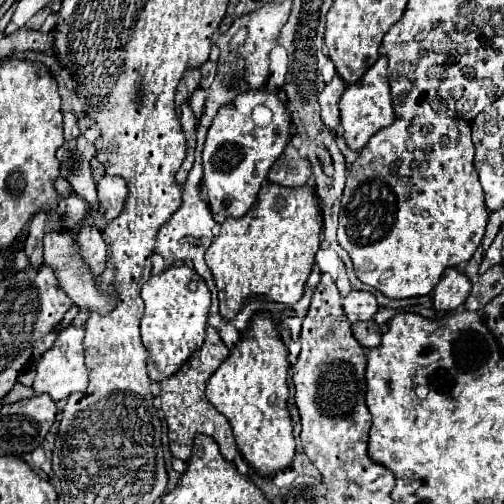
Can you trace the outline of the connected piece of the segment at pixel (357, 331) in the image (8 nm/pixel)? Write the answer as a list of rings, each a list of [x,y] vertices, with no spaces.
[[[374,320],[354,324],[354,326],[352,326],[352,332],[354,332],[356,340],[358,340],[364,348],[376,348],[376,346],[380,346],[382,332],[380,332],[380,328],[378,328],[378,324],[376,324]]]

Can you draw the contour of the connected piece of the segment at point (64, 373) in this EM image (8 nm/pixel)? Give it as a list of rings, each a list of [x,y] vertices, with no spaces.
[[[68,326],[54,342],[54,346],[42,354],[42,360],[36,364],[34,392],[48,392],[54,402],[68,398],[74,392],[84,392],[88,386],[88,370],[84,364],[84,326]]]

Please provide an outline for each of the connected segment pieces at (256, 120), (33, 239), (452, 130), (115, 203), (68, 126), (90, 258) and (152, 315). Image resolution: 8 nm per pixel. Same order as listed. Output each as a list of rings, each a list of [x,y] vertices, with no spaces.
[[[250,90],[246,94],[236,96],[236,100],[232,104],[226,104],[224,108],[218,110],[218,114],[208,130],[206,142],[204,142],[204,162],[202,162],[204,184],[208,188],[208,204],[214,214],[222,214],[224,218],[240,218],[250,210],[250,206],[258,198],[262,184],[266,182],[268,170],[278,160],[278,156],[284,152],[284,148],[290,140],[288,128],[290,128],[288,110],[286,110],[284,102],[280,102],[278,92]]]
[[[36,214],[30,224],[30,232],[24,244],[24,250],[32,264],[42,264],[42,236],[44,236],[44,214]]]
[[[434,114],[426,124],[420,124],[416,120],[406,120],[406,118],[396,118],[392,126],[380,130],[370,138],[370,142],[360,150],[356,162],[350,166],[344,196],[342,196],[342,210],[340,210],[340,226],[338,226],[338,244],[350,254],[352,264],[356,268],[356,276],[382,292],[388,298],[412,298],[412,296],[426,296],[434,290],[436,282],[440,280],[442,272],[446,268],[454,268],[460,262],[466,262],[474,256],[478,244],[482,242],[484,228],[488,222],[488,212],[484,208],[484,192],[480,186],[480,180],[476,176],[474,168],[474,144],[470,138],[470,124],[462,118],[450,118],[446,114]]]
[[[104,176],[98,182],[98,198],[100,198],[100,204],[104,208],[108,222],[114,220],[122,212],[122,208],[126,204],[126,196],[128,196],[128,186],[126,186],[124,178]]]
[[[64,112],[64,138],[66,140],[72,140],[80,134],[80,128],[78,128],[78,120],[72,112]]]
[[[84,228],[78,236],[78,252],[90,270],[100,276],[106,268],[106,244],[98,228]]]
[[[186,264],[170,266],[158,276],[142,286],[144,316],[140,322],[142,342],[148,350],[148,376],[154,382],[160,382],[180,370],[188,356],[204,344],[206,338],[206,318],[210,308],[210,292],[204,280]]]

